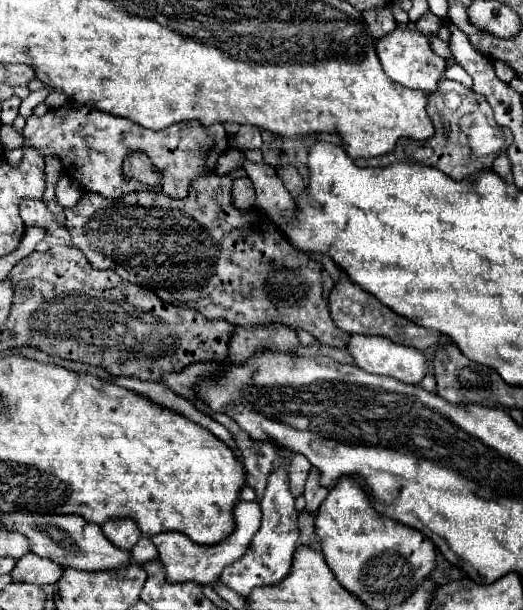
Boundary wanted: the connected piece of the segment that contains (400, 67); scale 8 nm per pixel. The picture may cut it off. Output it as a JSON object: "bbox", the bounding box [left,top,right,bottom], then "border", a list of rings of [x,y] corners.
{"bbox":[375,28,445,92],"border":[[[395,28],[393,32],[385,34],[383,38],[377,40],[375,50],[379,54],[379,60],[383,64],[383,70],[387,72],[387,76],[407,88],[415,88],[415,90],[423,90],[423,92],[435,92],[437,90],[437,82],[445,72],[445,60],[441,56],[437,56],[431,48],[429,48],[429,40],[427,36],[423,36],[419,30],[411,28],[411,30],[403,30],[403,28]]]}

